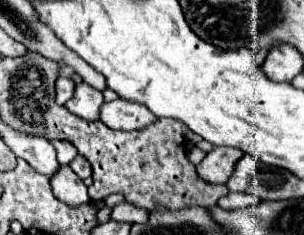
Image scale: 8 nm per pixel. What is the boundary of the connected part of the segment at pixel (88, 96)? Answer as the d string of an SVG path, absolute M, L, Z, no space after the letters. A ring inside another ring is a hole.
M79 82L75 86L75 92L73 92L73 98L65 104L65 108L71 112L71 114L77 114L79 118L85 118L85 120L97 120L99 118L99 108L103 104L103 94L99 90L95 90L93 86L85 84L85 82Z

